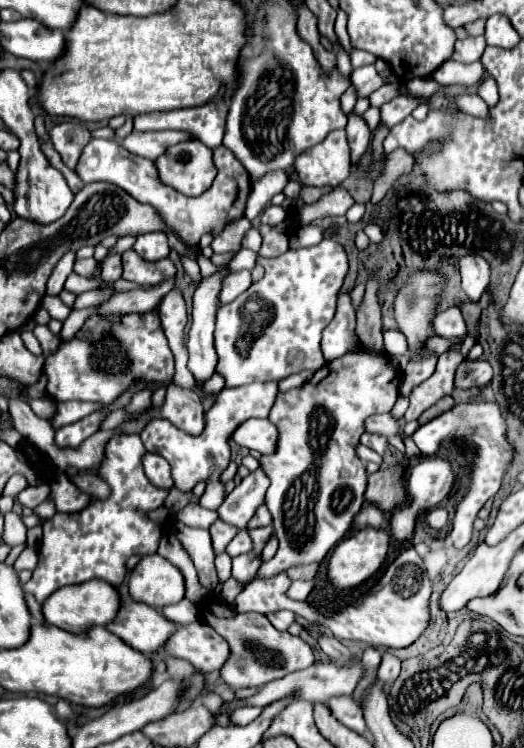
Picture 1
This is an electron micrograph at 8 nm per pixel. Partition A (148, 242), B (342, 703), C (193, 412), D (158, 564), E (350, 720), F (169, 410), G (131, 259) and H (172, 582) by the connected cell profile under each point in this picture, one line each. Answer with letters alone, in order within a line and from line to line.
A
B E
C F
D H
G

